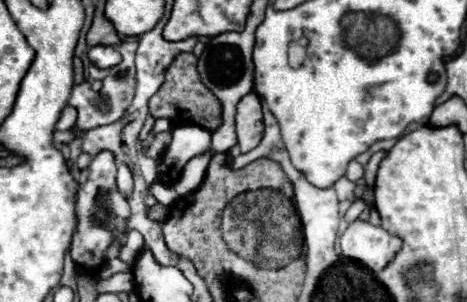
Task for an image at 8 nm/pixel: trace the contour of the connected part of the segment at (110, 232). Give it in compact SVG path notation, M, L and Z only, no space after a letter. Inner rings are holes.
M100 151L92 157L92 163L82 171L86 181L80 185L78 201L76 201L76 215L78 227L72 237L72 259L84 271L98 271L106 261L106 249L112 239L126 231L124 223L130 215L130 207L126 197L116 187L116 159L110 151Z

